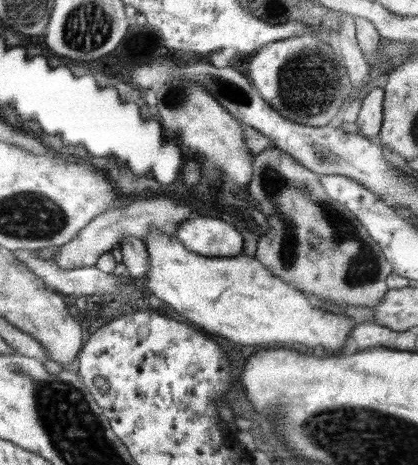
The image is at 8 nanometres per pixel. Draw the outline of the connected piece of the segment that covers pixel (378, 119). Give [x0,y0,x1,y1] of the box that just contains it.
[357,87,384,141]

